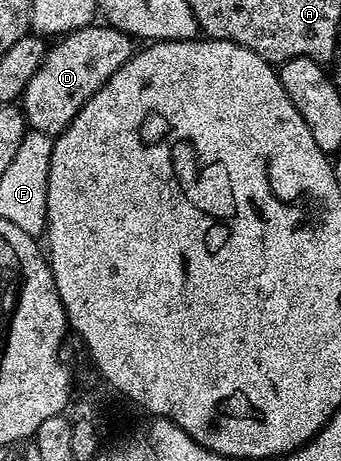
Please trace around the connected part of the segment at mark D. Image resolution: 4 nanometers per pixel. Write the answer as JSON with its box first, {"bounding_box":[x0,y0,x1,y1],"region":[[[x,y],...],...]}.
{"bounding_box":[22,23,134,135],"region":[[[93,23],[73,29],[59,38],[56,46],[49,48],[44,55],[44,61],[24,88],[22,108],[24,117],[28,120],[29,130],[37,133],[58,135],[74,119],[74,115],[109,81],[124,64],[132,58],[134,52],[133,38],[120,29],[113,29],[107,23]]]}

